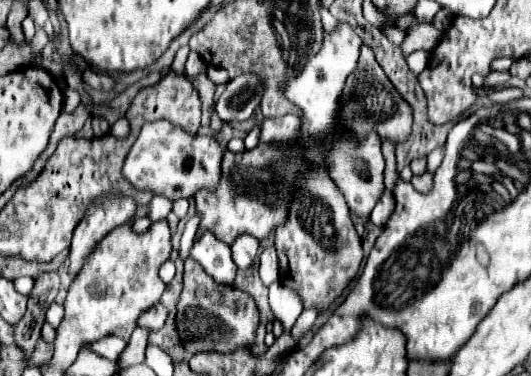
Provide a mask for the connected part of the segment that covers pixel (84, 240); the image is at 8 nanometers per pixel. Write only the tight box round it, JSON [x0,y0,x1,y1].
[69,195,135,279]

